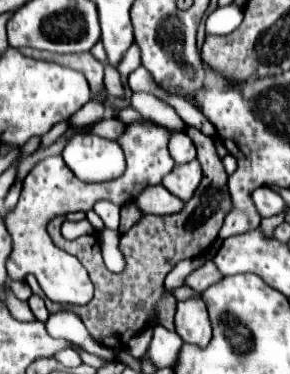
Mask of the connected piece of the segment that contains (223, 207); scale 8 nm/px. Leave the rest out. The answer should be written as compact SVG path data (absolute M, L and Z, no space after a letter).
M187 128L187 134L191 136L195 148L197 148L197 160L203 168L203 180L195 192L195 196L185 202L185 208L171 216L143 216L129 234L125 232L119 242L119 250L125 256L125 270L121 274L111 274L101 256L101 246L95 234L81 236L73 242L63 240L59 228L61 218L53 218L47 226L47 232L55 246L61 250L67 250L69 254L77 256L77 260L87 268L91 282L95 284L95 296L85 306L65 306L73 314L77 314L83 324L87 326L89 334L103 346L111 350L125 350L129 340L137 336L143 326L163 326L167 330L175 330L173 316L175 316L175 298L165 290L165 276L171 272L171 268L193 256L201 256L215 240L223 226L223 220L227 212L231 210L231 198L227 192L227 172L223 168L221 158L215 152L213 138L201 134L195 128Z

